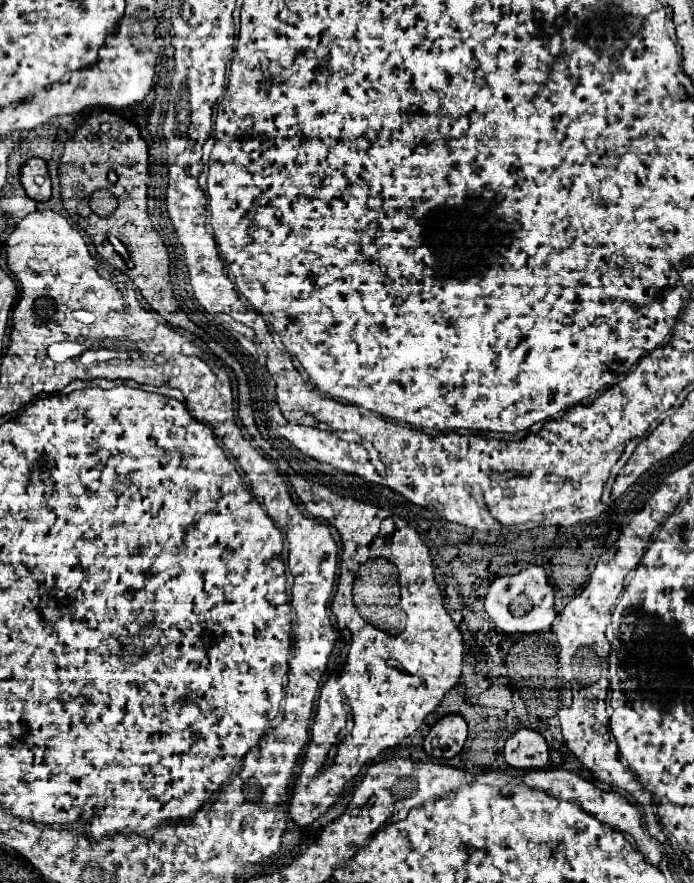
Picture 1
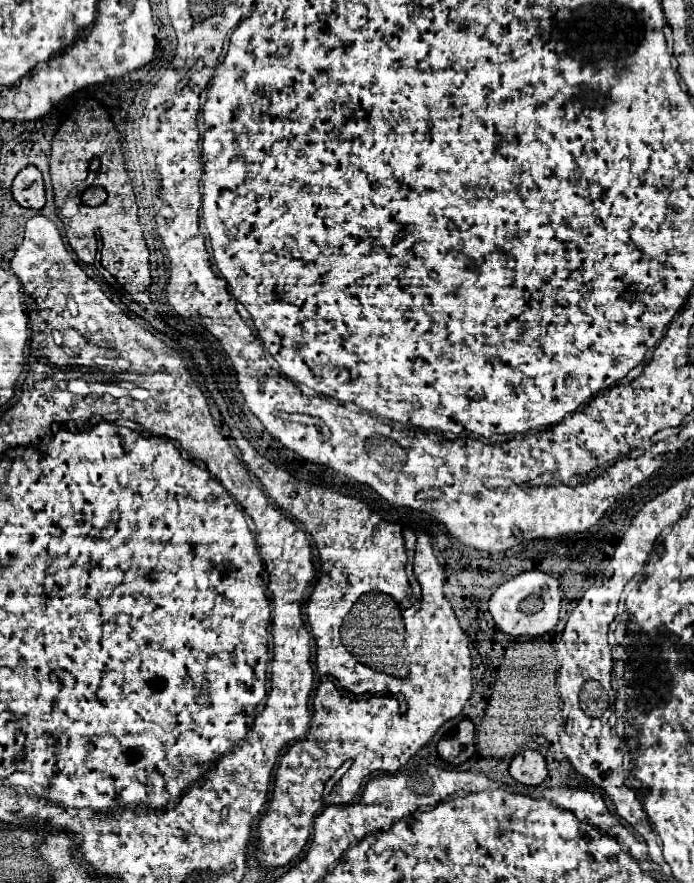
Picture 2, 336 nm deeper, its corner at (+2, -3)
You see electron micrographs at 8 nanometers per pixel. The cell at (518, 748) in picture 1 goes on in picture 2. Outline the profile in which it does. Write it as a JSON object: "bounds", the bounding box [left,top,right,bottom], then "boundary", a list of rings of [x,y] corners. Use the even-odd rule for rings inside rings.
{"bounds":[509,750,547,786],"boundary":[[[521,750],[511,760],[509,774],[525,786],[539,786],[547,776],[545,758],[537,750]]]}

